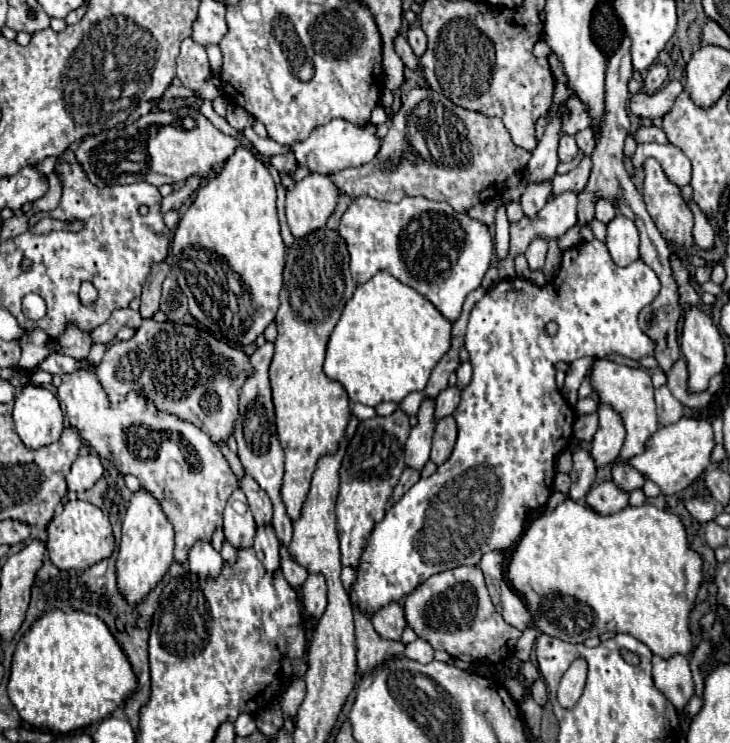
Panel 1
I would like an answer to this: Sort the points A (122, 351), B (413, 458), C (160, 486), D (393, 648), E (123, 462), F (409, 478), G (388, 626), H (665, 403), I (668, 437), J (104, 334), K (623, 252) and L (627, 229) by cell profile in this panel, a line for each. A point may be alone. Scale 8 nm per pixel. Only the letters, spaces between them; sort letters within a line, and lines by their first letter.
A
B
C E
D
F
G
H
I
J
K L

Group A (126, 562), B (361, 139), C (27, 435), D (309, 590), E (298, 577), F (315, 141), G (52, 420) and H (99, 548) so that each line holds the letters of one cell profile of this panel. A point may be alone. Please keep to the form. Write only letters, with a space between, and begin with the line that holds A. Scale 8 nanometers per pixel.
A
B F
C G
D
E
H

